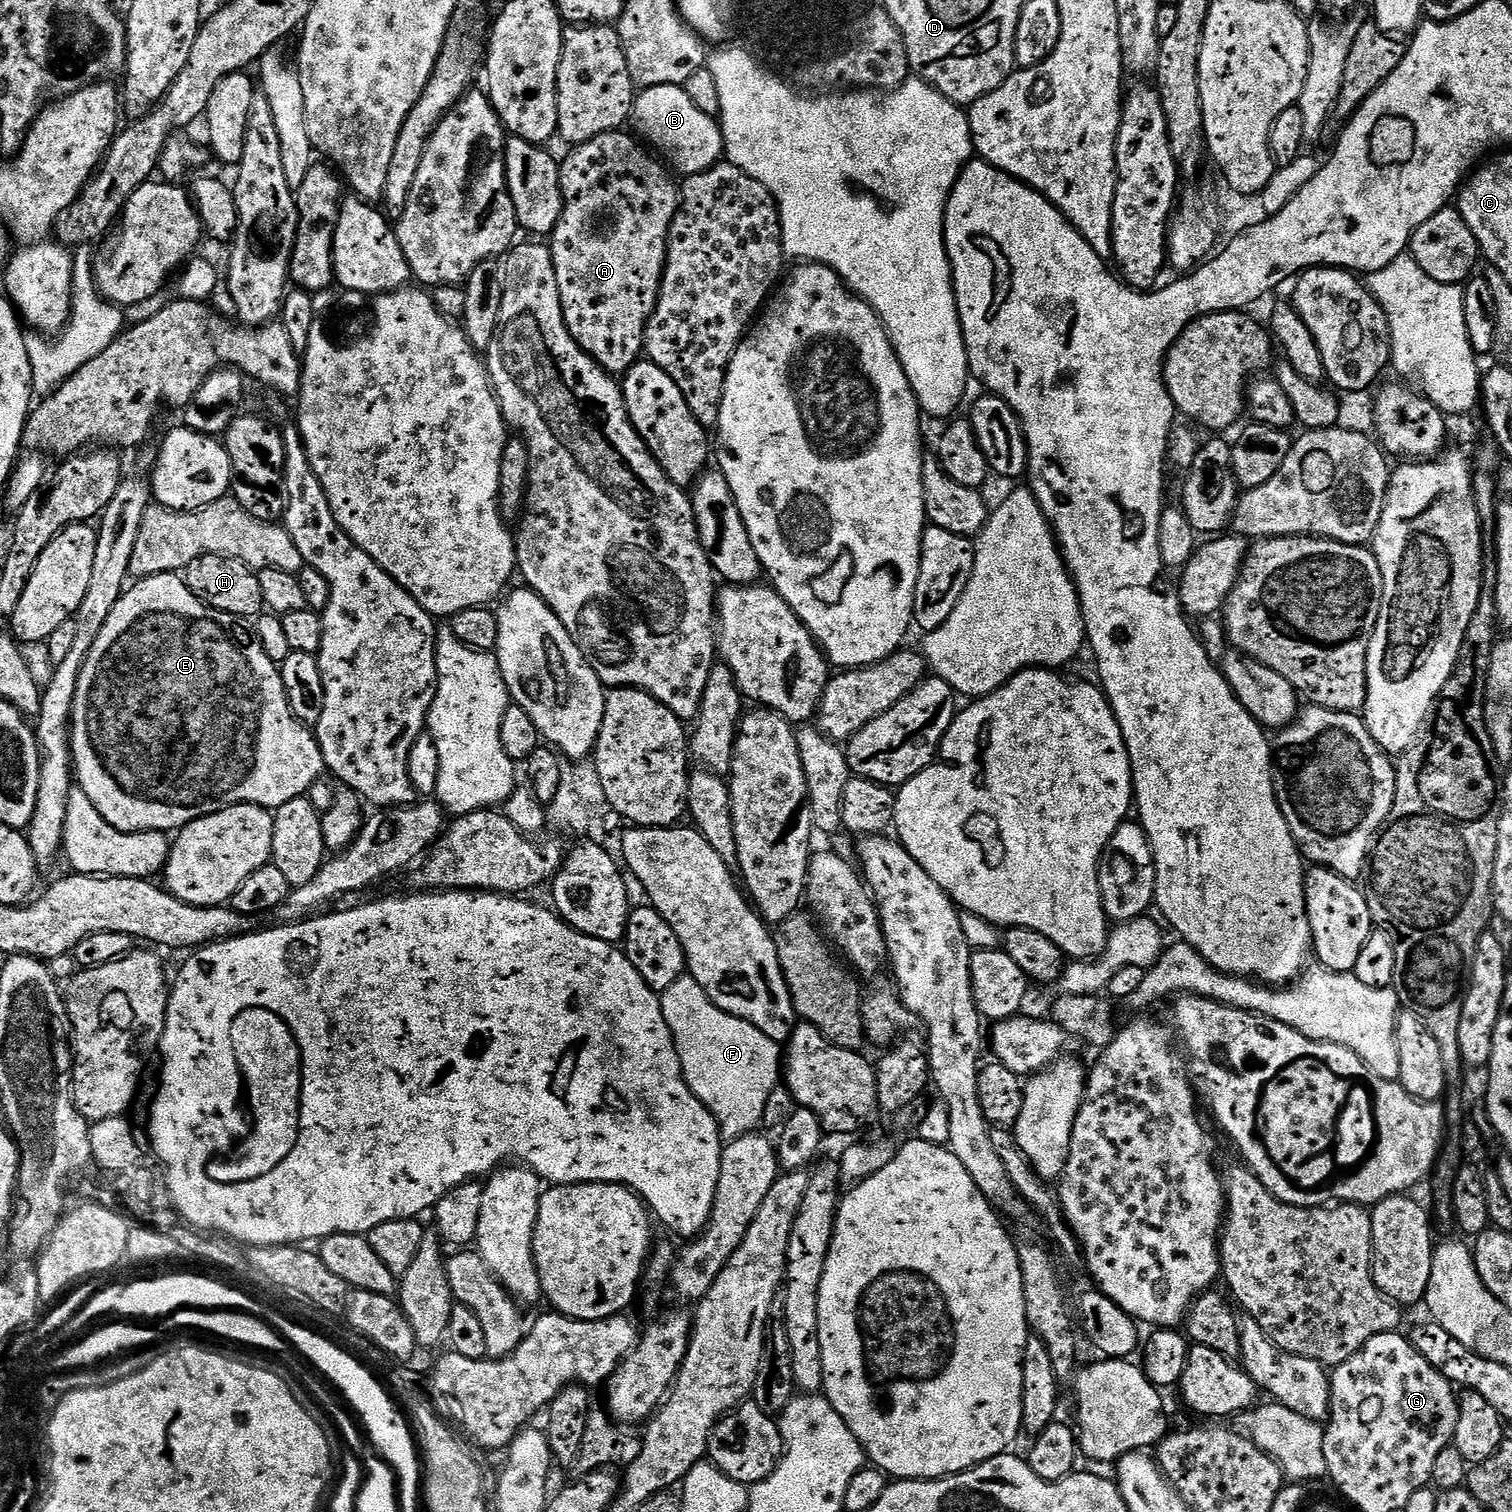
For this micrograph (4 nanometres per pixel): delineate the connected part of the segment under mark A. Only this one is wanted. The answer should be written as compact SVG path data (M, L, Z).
M617 130L602 134L598 138L590 138L590 142L575 145L569 151L572 153L562 160L560 189L564 199L564 209L562 218L558 218L558 226L552 231L550 237L550 247L554 258L554 278L558 278L558 298L562 302L566 330L570 330L574 342L578 342L580 349L586 354L590 354L590 358L597 360L610 374L629 372L641 359L648 319L654 310L656 299L660 297L660 283L664 277L664 259L668 257L668 231L674 222L674 214L680 209L678 184L677 181L674 182L668 177L669 169L635 135L627 136L626 133L627 131Z

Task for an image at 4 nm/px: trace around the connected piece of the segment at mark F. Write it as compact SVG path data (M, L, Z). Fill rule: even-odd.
M685 974L676 979L660 996L662 1014L666 1018L666 1026L670 1026L670 1034L676 1043L680 1065L684 1071L684 1081L690 1090L704 1103L704 1108L718 1122L721 1137L725 1141L737 1140L748 1132L755 1132L761 1126L760 1119L768 1108L768 1099L772 1091L782 1080L782 1048L772 1041L760 1029L750 1022L724 1013L707 996L706 991L695 981L692 975Z

